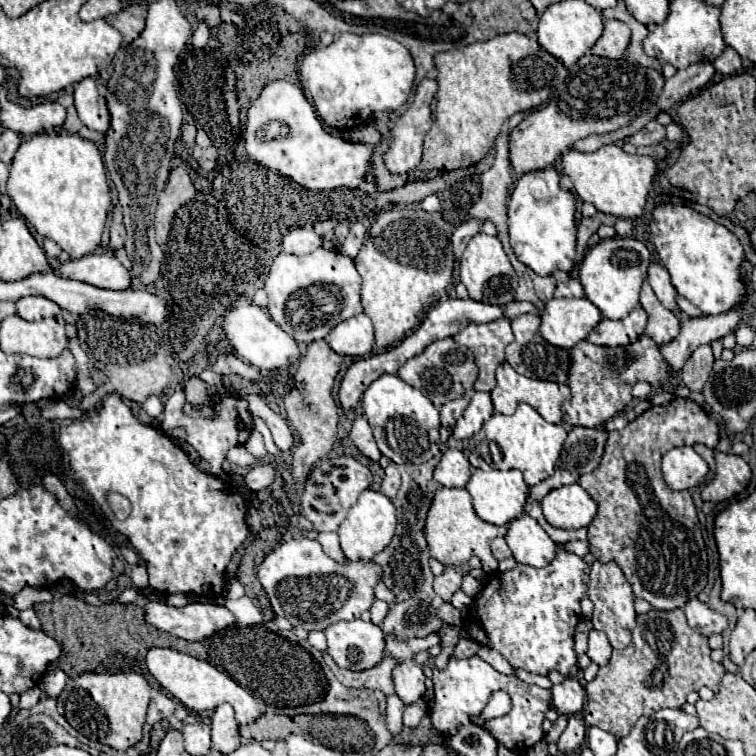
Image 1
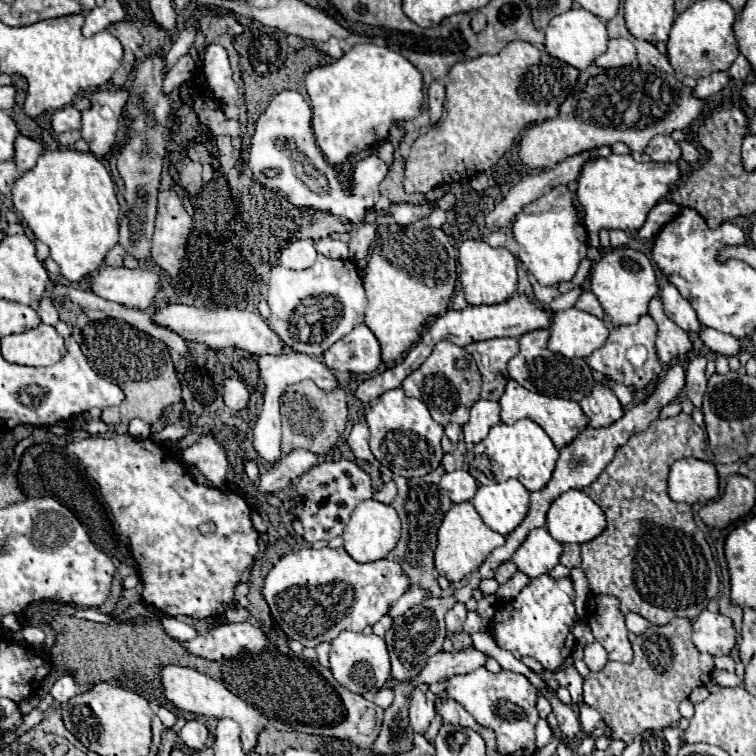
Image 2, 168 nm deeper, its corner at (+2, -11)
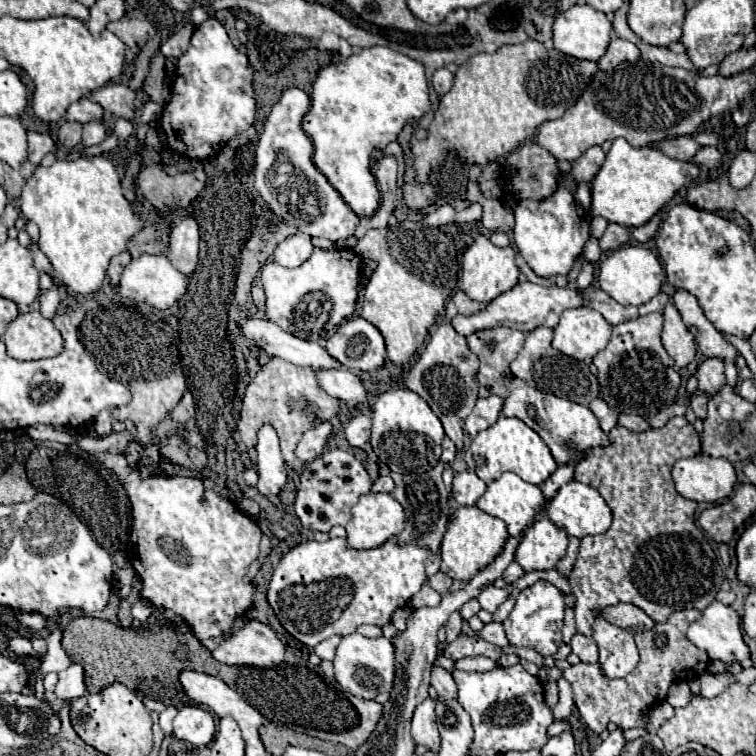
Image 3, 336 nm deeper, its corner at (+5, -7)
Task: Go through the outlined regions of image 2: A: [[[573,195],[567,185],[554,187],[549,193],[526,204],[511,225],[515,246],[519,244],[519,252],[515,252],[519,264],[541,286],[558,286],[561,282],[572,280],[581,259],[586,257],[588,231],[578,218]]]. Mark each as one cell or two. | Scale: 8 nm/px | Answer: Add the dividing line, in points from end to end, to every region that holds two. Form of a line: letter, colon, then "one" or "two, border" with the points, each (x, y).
A: one

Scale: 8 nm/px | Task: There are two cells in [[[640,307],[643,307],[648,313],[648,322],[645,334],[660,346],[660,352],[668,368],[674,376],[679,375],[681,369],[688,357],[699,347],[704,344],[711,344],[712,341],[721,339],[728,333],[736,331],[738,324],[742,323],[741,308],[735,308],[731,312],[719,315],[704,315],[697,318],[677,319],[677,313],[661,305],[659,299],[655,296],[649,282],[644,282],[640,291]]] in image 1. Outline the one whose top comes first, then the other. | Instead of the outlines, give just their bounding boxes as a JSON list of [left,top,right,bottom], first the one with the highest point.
[[640,282,682,345],[660,308,742,376]]

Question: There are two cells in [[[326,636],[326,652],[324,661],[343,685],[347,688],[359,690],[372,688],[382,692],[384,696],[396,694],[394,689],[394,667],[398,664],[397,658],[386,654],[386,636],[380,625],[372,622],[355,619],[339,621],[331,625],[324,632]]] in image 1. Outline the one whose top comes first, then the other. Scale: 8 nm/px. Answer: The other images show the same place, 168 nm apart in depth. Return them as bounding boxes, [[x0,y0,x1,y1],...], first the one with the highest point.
[[324,619,386,672],[323,652,398,696]]

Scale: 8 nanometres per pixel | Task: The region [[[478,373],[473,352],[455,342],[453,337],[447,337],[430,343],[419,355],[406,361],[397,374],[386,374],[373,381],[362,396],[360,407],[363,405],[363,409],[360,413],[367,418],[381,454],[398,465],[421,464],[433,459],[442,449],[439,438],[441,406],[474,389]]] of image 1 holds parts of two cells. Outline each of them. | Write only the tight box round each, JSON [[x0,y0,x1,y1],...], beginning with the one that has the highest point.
[[397,337,478,410],[360,374,440,465]]

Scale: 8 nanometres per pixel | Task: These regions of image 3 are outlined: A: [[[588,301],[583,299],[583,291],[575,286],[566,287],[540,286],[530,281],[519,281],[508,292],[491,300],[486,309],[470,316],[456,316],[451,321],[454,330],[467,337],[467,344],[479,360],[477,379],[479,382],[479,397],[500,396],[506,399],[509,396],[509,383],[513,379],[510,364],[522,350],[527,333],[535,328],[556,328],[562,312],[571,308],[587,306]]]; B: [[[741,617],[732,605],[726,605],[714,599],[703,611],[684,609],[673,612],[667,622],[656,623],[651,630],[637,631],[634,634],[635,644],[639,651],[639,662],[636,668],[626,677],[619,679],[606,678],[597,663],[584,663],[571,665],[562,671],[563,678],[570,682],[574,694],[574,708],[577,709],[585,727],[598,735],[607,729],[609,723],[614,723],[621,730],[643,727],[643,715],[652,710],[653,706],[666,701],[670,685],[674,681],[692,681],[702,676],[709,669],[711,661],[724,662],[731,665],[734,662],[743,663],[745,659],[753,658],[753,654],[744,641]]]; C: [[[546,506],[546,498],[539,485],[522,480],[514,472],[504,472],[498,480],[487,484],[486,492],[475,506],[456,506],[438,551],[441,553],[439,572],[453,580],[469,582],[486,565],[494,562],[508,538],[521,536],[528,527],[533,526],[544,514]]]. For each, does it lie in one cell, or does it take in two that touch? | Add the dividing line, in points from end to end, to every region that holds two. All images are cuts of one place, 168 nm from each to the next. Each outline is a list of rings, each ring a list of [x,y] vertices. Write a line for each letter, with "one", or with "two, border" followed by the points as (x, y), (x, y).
A: two, border (526, 333), (515, 327), (496, 326), (477, 329), (466, 336)
B: two, border (702, 611), (687, 628), (686, 636), (707, 655), (710, 661)
C: two, border (475, 505), (501, 519), (506, 525), (510, 537)

